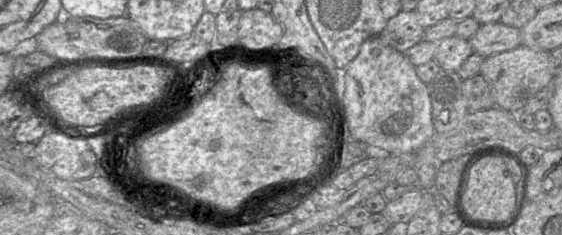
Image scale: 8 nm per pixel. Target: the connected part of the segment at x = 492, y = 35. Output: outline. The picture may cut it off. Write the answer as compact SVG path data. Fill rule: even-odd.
M500 21L481 24L470 38L474 53L484 57L512 50L521 44L521 29Z

